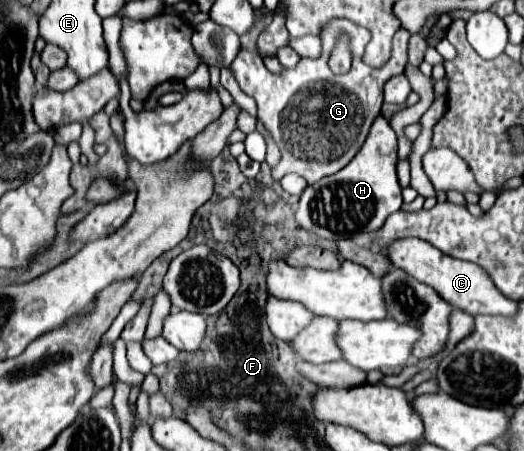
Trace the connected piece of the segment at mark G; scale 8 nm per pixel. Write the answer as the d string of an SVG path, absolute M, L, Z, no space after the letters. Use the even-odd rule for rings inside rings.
M344 18L330 20L324 26L324 30L320 32L322 54L318 58L300 58L300 62L296 64L296 68L284 68L280 74L272 74L262 64L262 58L260 58L258 52L250 52L250 50L240 50L238 52L238 56L230 64L230 70L232 70L234 78L236 78L236 82L240 84L240 88L248 96L252 96L256 100L256 104L258 104L258 118L262 118L262 122L266 124L266 128L270 130L272 138L276 140L276 144L278 144L278 148L282 152L282 158L280 158L278 166L272 168L272 178L274 180L282 180L282 176L294 172L294 174L300 174L308 184L314 184L320 178L336 174L338 170L342 170L356 156L356 152L362 148L362 144L364 144L364 140L368 136L368 130L370 130L374 118L380 114L380 108L382 108L382 86L384 86L384 82L388 78L392 78L392 76L404 72L408 38L410 38L408 30L398 30L394 34L390 60L382 68L372 68L372 66L368 66L368 64L362 62L362 54L364 54L364 48L368 44L368 40L370 40L370 32L366 28L362 28L362 26L356 26L350 20L344 20ZM342 32L350 34L354 60L352 60L352 72L348 72L344 76L336 76L328 68L328 56L330 56L330 50L334 46L336 36L342 34ZM284 110L298 110L298 116L294 116L292 120L284 120Z

